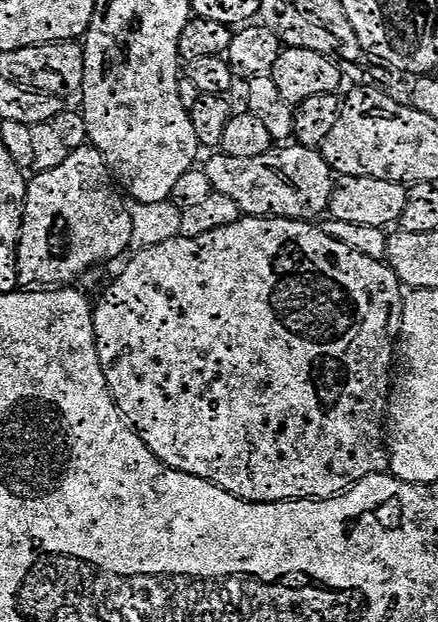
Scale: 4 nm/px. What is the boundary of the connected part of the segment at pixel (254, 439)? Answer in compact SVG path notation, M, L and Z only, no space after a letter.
M247 216L232 222L232 226L224 226L220 230L212 230L212 234L200 234L200 238L184 238L178 235L176 239L168 242L160 242L160 246L144 248L133 253L135 256L126 264L126 269L114 280L114 285L99 298L98 304L93 305L94 336L98 339L98 357L100 366L104 370L104 378L110 387L110 393L114 395L114 401L118 404L123 417L132 425L138 437L152 450L157 460L167 464L169 468L177 472L192 474L201 480L207 480L209 484L215 484L233 496L238 496L248 504L279 504L285 500L329 500L332 496L341 496L343 492L350 491L355 484L364 478L375 474L382 474L389 469L390 454L387 448L388 437L386 425L388 423L388 405L392 391L392 376L390 371L396 368L396 349L400 344L402 335L402 305L404 303L404 285L389 263L381 260L373 260L359 252L353 252L344 242L336 242L336 238L328 238L328 234L322 232L321 227L304 220L284 220L271 218L270 216Z

